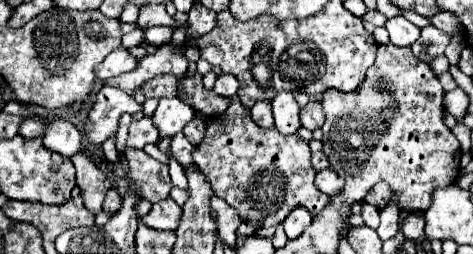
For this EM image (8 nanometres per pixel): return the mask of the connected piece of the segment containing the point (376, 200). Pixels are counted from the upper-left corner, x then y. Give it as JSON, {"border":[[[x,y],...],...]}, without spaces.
{"border":[[[380,181],[372,187],[368,195],[364,198],[364,201],[382,211],[388,205],[390,199],[390,187],[386,182]]]}

